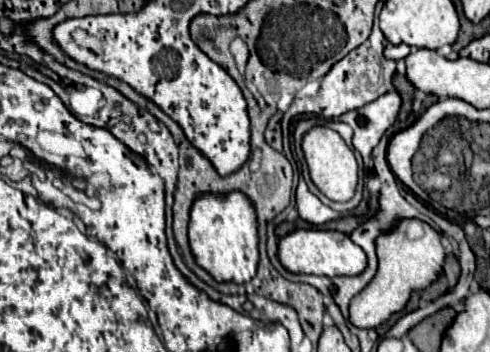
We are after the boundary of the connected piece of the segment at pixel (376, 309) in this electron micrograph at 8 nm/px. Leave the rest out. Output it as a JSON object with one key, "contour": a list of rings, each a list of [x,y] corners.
{"contour":[[[400,219],[388,233],[380,233],[376,241],[376,255],[378,273],[374,275],[374,281],[370,281],[358,297],[352,297],[348,307],[348,321],[360,329],[378,327],[392,313],[404,309],[410,293],[428,287],[440,275],[444,263],[440,235],[420,219]]]}

